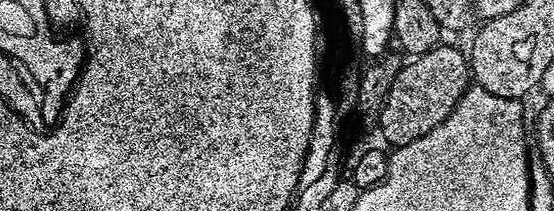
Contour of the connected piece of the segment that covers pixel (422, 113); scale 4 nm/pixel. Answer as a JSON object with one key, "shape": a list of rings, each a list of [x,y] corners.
{"shape":[[[455,47],[443,50],[436,49],[414,56],[407,64],[404,62],[393,77],[377,124],[377,131],[383,134],[384,144],[391,143],[392,148],[404,147],[409,145],[409,141],[417,141],[417,137],[425,137],[429,129],[437,129],[437,125],[441,125],[441,121],[449,117],[449,113],[467,90],[468,56],[464,52],[462,55]]]}

